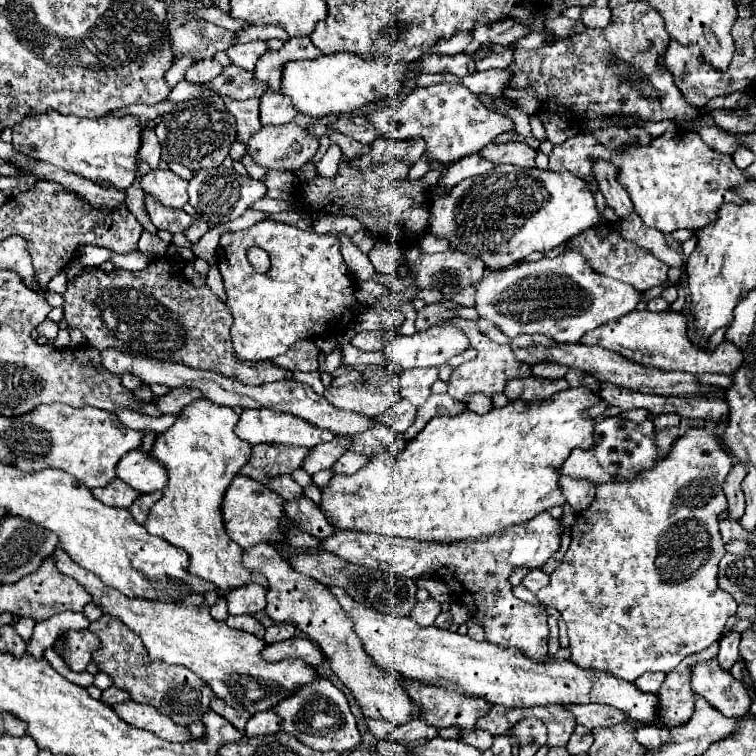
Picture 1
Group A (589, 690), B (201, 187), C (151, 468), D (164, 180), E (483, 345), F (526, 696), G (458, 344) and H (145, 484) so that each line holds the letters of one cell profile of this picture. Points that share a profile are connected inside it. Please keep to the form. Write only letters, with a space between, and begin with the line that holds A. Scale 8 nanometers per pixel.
A F
B
C H
D
E
G

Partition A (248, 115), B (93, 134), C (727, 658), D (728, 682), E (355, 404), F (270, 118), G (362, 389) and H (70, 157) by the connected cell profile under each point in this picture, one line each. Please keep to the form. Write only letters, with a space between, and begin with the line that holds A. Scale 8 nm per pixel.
A
B H
C
D
E G
F

